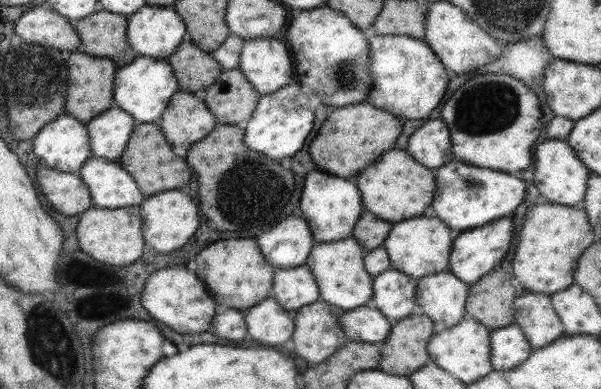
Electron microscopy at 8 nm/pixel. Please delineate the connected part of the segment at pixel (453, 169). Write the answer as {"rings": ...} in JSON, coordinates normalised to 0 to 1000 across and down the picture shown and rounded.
{"rings":[[[762,411],[747,414],[737,432],[727,432],[720,452],[720,550],[750,591],[780,591],[834,563],[840,550],[854,545],[874,504],[874,478],[864,458],[847,445],[770,422]]]}

